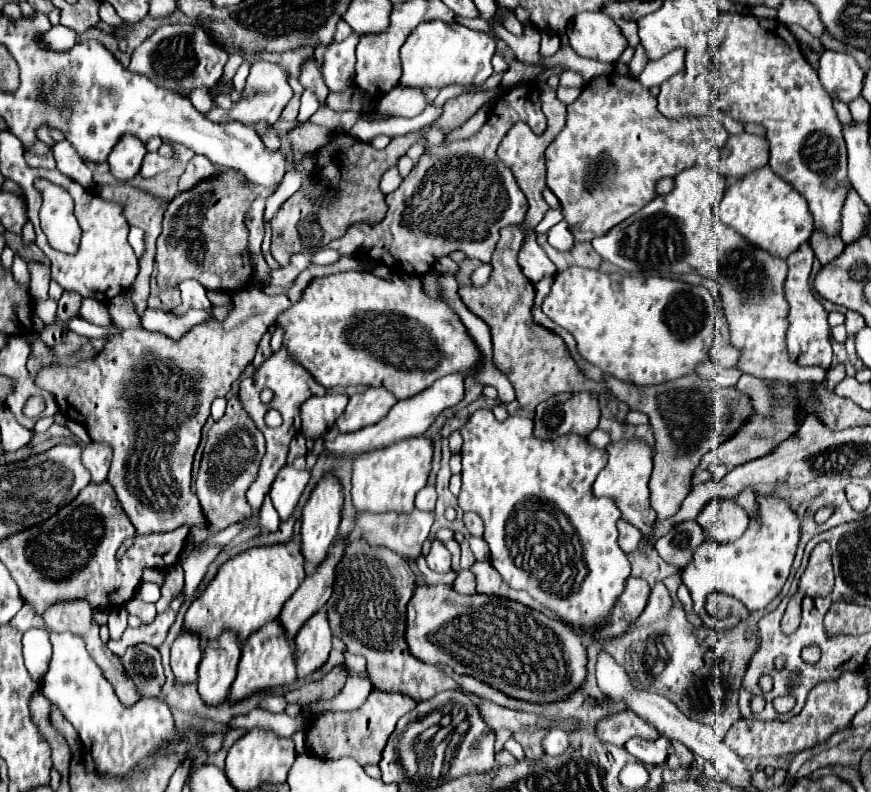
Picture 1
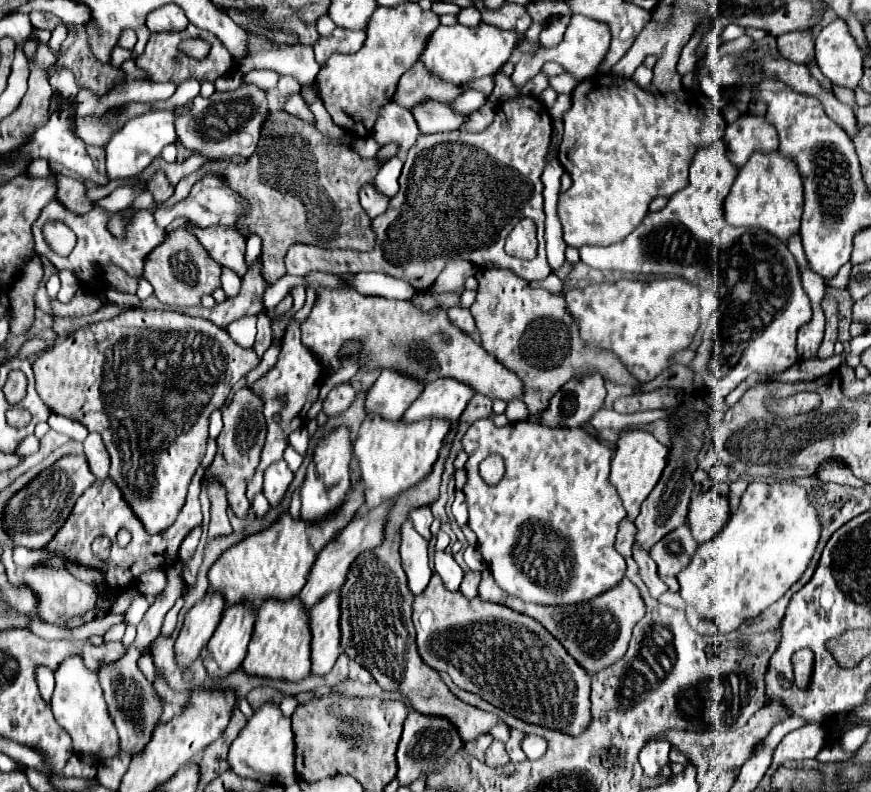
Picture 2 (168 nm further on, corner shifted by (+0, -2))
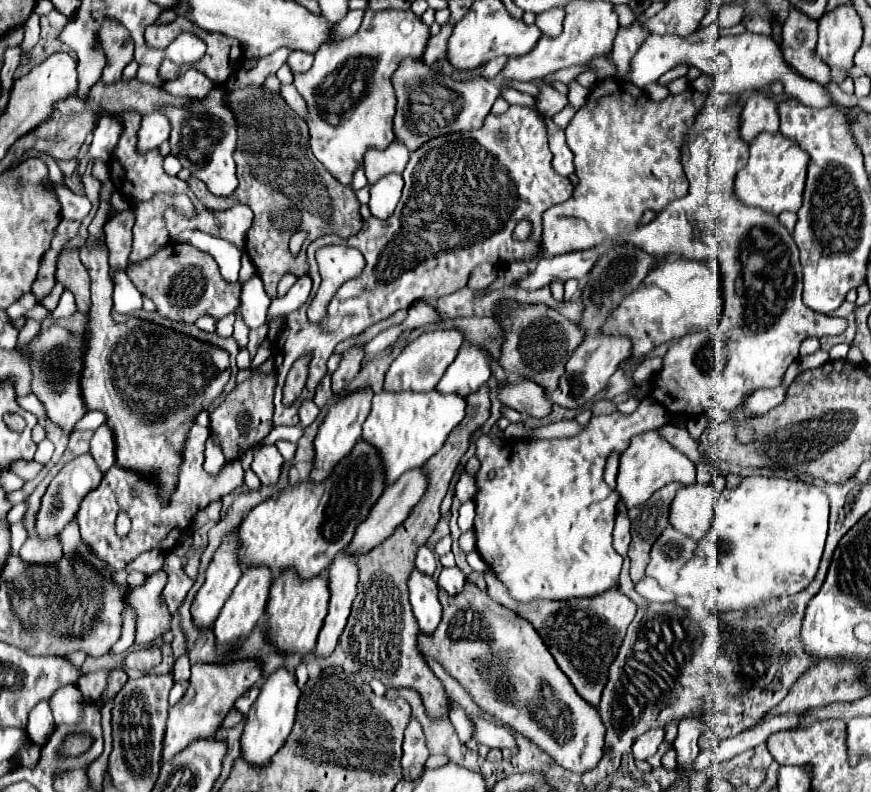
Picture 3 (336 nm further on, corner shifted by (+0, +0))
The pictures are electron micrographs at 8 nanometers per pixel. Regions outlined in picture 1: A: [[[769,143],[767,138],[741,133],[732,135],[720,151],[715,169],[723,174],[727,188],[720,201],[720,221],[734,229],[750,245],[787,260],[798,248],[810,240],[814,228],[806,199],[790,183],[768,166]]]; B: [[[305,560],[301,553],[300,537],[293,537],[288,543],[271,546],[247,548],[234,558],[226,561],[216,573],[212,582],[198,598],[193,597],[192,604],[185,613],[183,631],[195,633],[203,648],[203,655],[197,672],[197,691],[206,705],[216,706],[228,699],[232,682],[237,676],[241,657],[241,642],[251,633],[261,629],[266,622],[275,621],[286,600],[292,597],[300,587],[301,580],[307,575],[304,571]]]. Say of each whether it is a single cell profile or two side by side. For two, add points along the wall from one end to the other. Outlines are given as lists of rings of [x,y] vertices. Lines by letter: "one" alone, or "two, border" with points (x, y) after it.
A: two, border (767, 165), (765, 164), (754, 169), (728, 185)
B: two, border (239, 643), (232, 631), (223, 631), (217, 637), (202, 645)

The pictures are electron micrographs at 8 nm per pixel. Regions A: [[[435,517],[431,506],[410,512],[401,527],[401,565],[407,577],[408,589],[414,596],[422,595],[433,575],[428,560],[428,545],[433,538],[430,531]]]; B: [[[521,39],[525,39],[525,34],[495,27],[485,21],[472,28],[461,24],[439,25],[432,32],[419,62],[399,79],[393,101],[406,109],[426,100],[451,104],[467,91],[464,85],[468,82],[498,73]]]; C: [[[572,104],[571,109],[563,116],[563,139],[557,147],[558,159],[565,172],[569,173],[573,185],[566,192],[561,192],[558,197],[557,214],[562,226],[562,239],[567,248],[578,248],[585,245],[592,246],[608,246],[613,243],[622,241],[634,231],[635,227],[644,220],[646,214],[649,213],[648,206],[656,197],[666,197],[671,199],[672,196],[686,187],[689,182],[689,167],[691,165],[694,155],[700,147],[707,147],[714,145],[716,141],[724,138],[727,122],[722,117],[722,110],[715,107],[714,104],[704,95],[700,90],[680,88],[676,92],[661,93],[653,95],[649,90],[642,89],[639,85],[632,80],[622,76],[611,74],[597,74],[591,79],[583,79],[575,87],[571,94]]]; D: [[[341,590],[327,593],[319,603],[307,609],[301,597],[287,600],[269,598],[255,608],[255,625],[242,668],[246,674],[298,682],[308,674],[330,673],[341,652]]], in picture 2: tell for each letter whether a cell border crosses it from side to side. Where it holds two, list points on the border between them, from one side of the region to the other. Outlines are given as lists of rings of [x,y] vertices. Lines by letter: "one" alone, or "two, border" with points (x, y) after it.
A: two, border (409, 519), (413, 528), (428, 543)
B: two, border (418, 63), (423, 64), (442, 79), (463, 86)
C: one
D: two, border (309, 609), (310, 641), (311, 673)

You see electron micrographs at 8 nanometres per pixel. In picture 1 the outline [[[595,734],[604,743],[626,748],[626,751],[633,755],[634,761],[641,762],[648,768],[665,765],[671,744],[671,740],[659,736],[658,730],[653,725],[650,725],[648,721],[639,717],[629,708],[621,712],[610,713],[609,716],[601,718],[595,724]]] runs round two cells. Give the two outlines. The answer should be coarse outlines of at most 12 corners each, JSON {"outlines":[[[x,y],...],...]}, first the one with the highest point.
{"outlines":[[[629,708],[595,724],[604,743],[623,747],[632,737],[653,740],[658,730]],[[635,736],[624,748],[634,761],[665,765],[671,740]]]}

